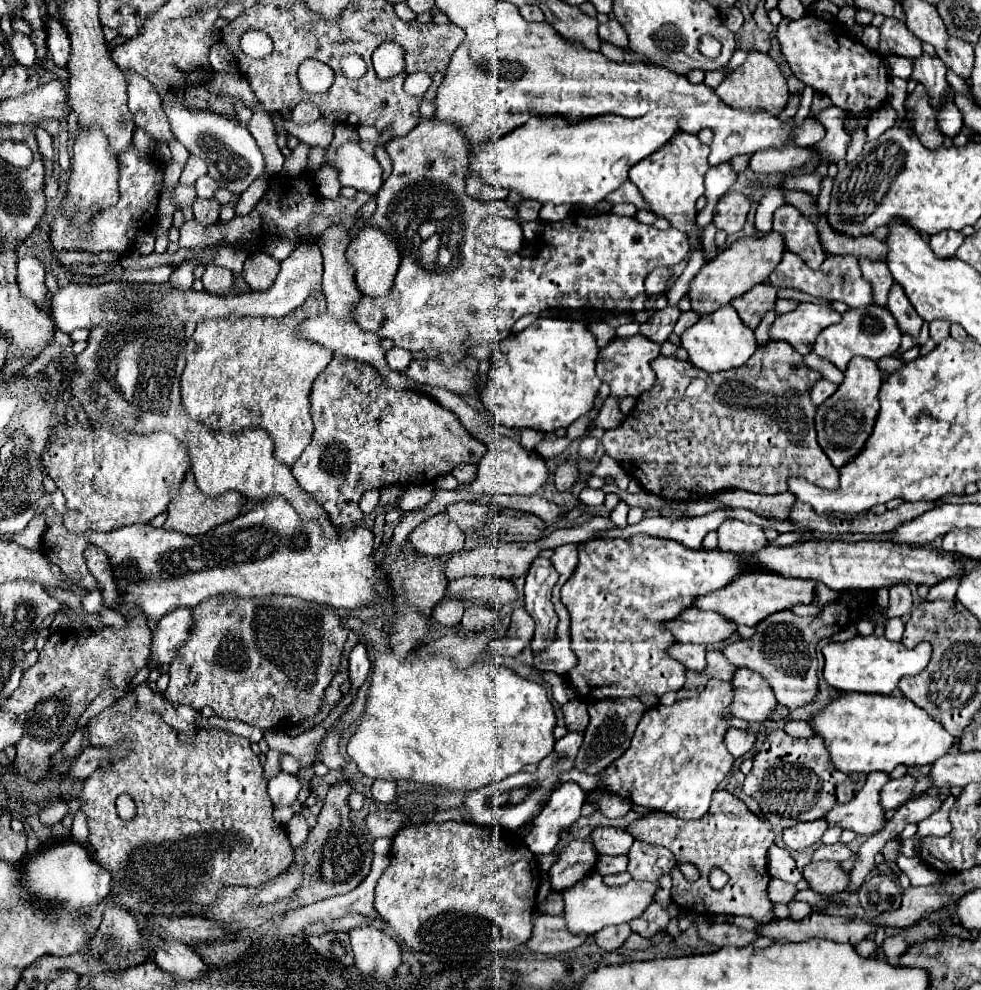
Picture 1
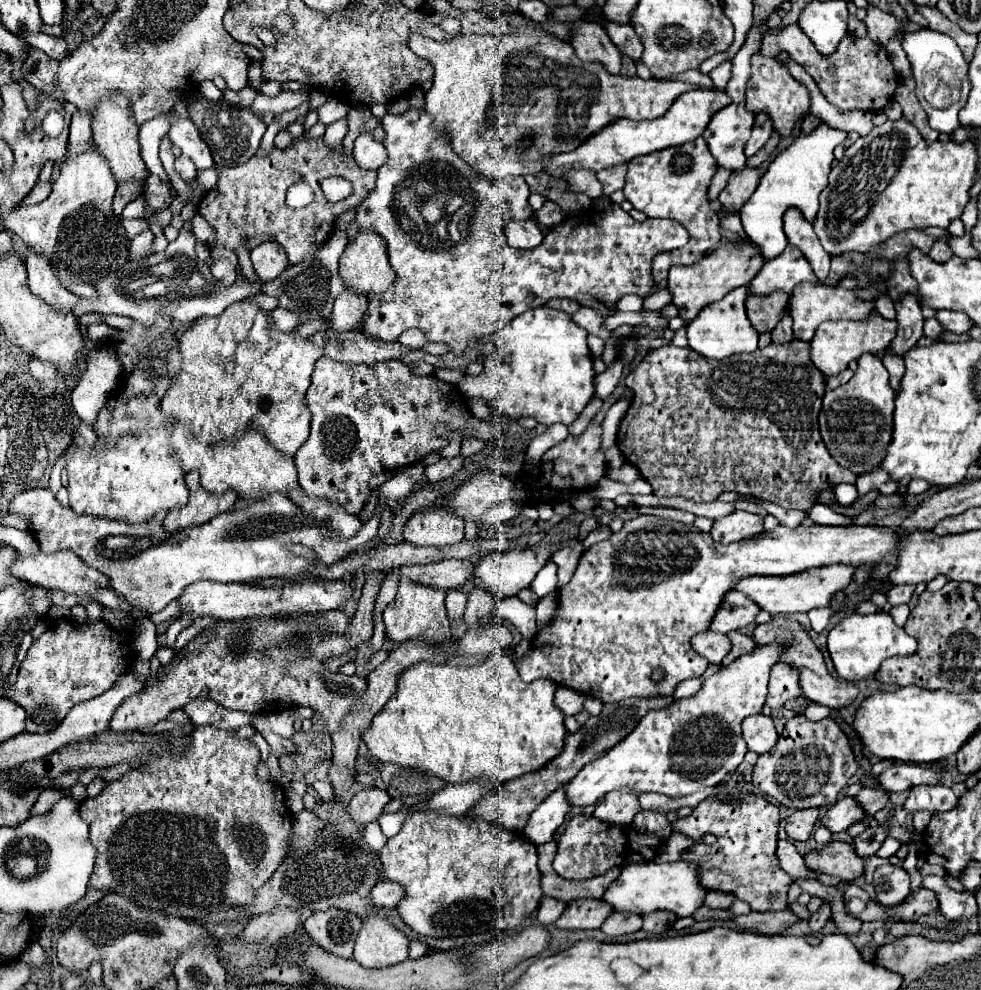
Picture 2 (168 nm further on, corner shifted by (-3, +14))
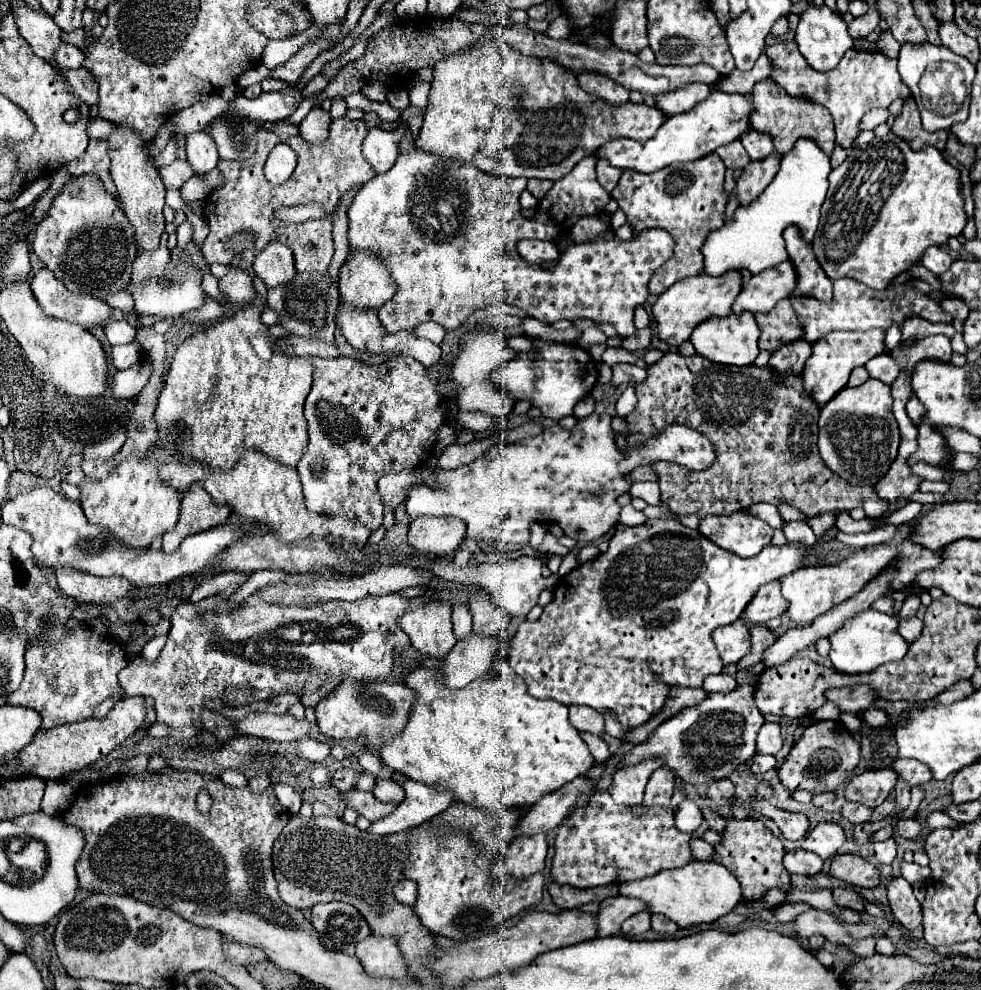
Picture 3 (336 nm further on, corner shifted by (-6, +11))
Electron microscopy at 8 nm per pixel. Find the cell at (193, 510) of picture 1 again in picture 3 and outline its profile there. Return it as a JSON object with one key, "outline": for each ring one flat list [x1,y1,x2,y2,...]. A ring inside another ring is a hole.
{"outline":[[199,483,191,485,183,493,181,515,179,515,177,525,163,535,163,551,171,553,179,547,179,543,185,537,223,525,229,513,231,513,229,505,217,505]]}

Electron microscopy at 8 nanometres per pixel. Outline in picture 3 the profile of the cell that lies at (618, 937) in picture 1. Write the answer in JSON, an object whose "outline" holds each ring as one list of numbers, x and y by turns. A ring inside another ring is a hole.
{"outline":[[639,911,639,913,631,915,629,919,623,921,621,935,625,935,625,937,637,937,637,935,649,931,649,917,651,915,647,911]]}

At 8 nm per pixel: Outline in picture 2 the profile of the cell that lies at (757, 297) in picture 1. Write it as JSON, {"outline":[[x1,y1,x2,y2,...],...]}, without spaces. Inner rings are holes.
{"outline":[[772,292,770,296,748,296,746,310,748,320,756,328,756,332,772,332,780,318,786,314,788,308,788,294,784,292]]}

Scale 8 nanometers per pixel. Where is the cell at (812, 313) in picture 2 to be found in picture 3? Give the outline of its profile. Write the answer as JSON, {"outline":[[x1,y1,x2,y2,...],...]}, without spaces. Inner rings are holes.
{"outline":[[835,279,833,281,833,299,831,301,819,301,809,295,791,295,793,311,797,313,797,319,803,325,803,339,809,343,815,343,823,335,835,329,847,329,847,331,867,331,867,329,889,329,891,323,903,325,903,319,907,315,921,315,923,319,929,319,933,323,937,321,951,321,951,315,947,315,939,303,935,303,931,297,917,289,909,289,905,285,887,287,885,291,875,291,865,287,863,283,855,279]]}

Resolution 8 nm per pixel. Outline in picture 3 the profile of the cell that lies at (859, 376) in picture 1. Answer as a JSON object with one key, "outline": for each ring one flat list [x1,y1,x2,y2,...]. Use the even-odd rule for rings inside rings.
{"outline":[[869,377,855,389,841,389,819,417,819,453,825,465,851,485,877,485,897,457,901,435,891,411,891,389]]}

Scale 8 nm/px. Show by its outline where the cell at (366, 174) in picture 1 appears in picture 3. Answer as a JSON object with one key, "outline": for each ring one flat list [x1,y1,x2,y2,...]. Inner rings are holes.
{"outline":[[401,125,395,131,383,131,379,127,371,129,363,141,363,155,369,161,369,165,377,171,377,173,385,173,391,169,391,165,397,159,399,147,397,141,403,135,405,125]]}

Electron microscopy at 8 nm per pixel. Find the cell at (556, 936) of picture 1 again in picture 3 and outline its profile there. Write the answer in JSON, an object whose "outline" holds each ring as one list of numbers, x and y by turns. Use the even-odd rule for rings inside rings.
{"outline":[[617,895,617,897,603,899,599,903,597,913,593,915,595,917,595,923,597,923,597,935,599,937,617,935,621,923,627,917,631,917,631,915,643,911,643,909,645,909,645,905,639,899,631,899,631,897]]}

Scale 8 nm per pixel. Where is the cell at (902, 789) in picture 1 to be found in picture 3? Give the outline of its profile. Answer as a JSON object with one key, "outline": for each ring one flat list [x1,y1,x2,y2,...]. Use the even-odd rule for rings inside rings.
{"outline":[[849,801,849,803,845,803,845,805,841,807,841,815,843,815,845,819,849,819,851,823,855,823,855,825,869,821,869,819,873,817,873,813,875,813,875,809,867,807,867,805,863,805,863,803,857,803,857,801]]}

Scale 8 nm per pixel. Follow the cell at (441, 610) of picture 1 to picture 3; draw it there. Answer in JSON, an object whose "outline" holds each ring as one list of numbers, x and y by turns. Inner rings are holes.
{"outline":[[467,603,453,605,453,633,461,639,471,633,471,613]]}

